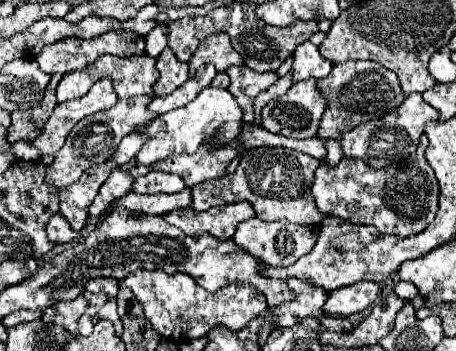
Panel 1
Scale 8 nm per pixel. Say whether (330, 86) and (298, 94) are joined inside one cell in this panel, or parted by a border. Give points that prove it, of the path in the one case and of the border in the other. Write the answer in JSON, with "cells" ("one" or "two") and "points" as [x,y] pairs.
{"cells":"two","points":[[317,79],[318,90],[320,90],[322,96],[326,99],[326,111],[324,112],[322,119],[320,120],[317,135]]}

